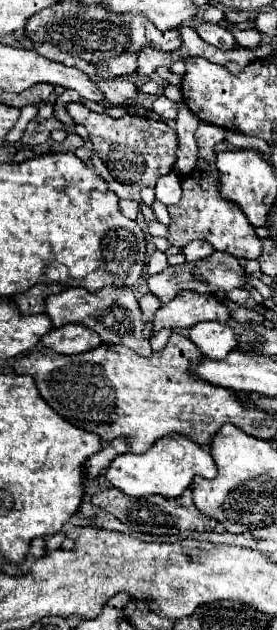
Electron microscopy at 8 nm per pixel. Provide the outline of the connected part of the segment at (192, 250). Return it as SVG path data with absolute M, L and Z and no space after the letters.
M194 240L194 242L190 242L188 246L182 248L182 254L186 256L186 260L200 260L200 258L212 254L212 252L214 252L214 248L210 248L206 244L206 240Z

